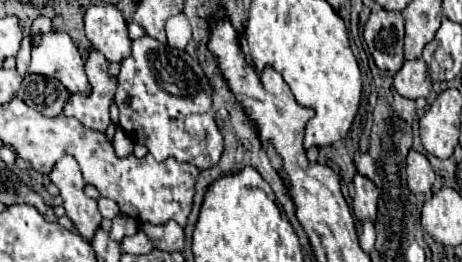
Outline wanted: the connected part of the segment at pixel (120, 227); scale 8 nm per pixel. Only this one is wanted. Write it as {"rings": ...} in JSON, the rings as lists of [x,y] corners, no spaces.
{"rings":[[[119,214],[119,216],[113,218],[113,226],[111,226],[109,236],[111,236],[111,240],[121,242],[125,236],[135,234],[137,230],[139,230],[139,228],[137,228],[137,220],[133,220],[133,218],[125,216],[125,214]]]}

